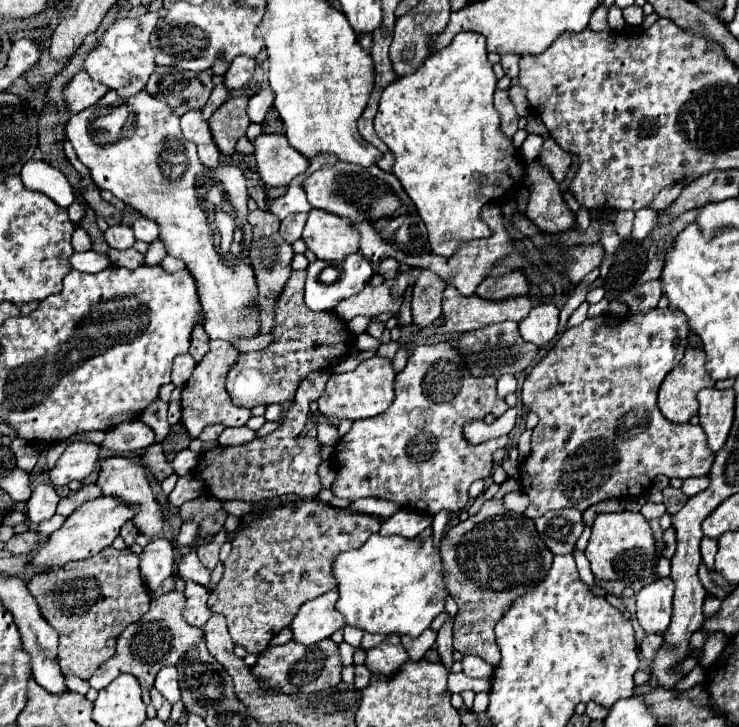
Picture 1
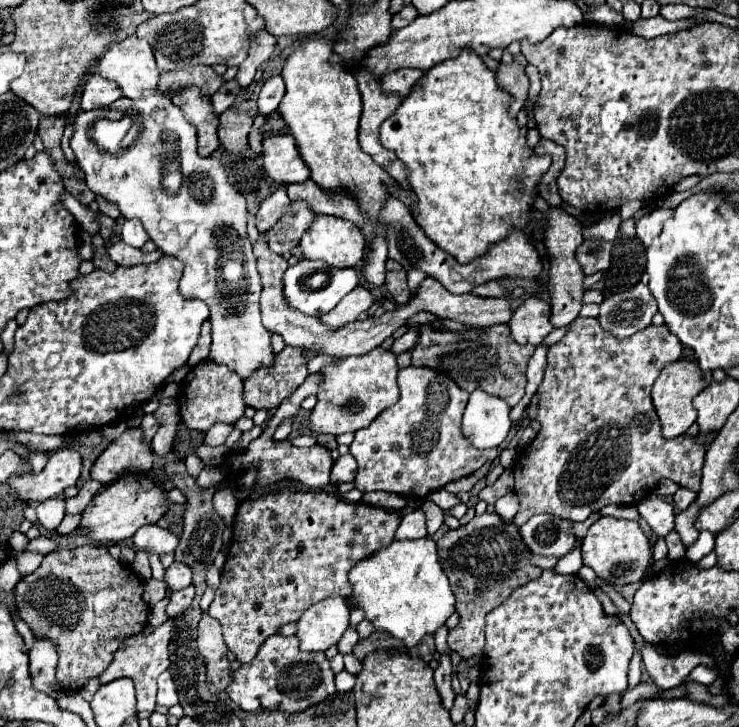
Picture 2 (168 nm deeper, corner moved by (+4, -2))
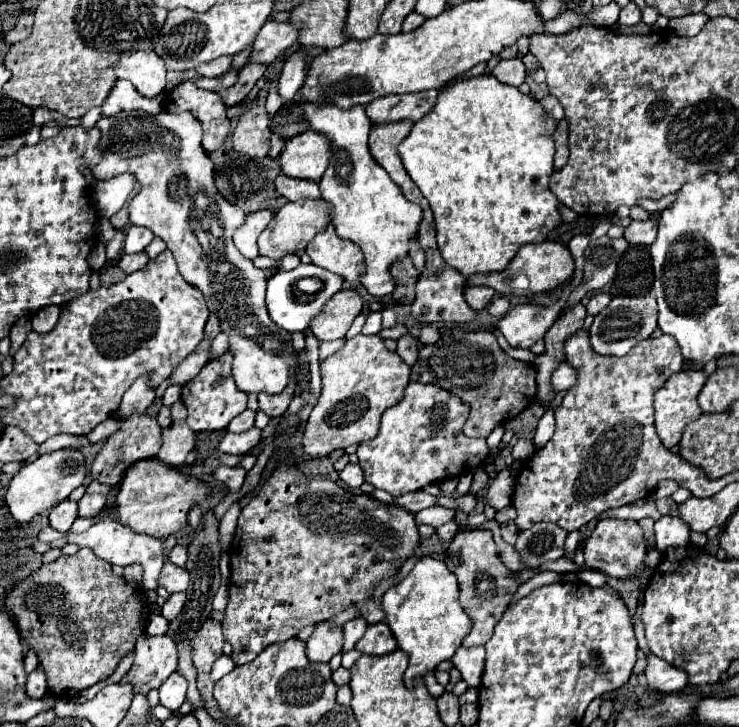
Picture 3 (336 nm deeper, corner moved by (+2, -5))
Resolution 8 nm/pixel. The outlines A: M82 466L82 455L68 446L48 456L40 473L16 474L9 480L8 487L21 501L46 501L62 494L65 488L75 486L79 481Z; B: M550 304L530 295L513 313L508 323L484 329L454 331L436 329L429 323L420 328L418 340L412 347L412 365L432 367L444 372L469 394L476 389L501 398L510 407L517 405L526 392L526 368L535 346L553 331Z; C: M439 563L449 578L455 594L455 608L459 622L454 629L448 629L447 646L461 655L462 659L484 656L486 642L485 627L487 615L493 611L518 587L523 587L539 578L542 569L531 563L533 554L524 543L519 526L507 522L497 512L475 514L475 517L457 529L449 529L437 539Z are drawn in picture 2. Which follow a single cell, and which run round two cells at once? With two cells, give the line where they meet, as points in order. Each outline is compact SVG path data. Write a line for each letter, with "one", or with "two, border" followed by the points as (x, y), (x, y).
A: one
B: two, border (508, 323), (510, 335), (519, 344), (529, 343), (534, 346)
C: one

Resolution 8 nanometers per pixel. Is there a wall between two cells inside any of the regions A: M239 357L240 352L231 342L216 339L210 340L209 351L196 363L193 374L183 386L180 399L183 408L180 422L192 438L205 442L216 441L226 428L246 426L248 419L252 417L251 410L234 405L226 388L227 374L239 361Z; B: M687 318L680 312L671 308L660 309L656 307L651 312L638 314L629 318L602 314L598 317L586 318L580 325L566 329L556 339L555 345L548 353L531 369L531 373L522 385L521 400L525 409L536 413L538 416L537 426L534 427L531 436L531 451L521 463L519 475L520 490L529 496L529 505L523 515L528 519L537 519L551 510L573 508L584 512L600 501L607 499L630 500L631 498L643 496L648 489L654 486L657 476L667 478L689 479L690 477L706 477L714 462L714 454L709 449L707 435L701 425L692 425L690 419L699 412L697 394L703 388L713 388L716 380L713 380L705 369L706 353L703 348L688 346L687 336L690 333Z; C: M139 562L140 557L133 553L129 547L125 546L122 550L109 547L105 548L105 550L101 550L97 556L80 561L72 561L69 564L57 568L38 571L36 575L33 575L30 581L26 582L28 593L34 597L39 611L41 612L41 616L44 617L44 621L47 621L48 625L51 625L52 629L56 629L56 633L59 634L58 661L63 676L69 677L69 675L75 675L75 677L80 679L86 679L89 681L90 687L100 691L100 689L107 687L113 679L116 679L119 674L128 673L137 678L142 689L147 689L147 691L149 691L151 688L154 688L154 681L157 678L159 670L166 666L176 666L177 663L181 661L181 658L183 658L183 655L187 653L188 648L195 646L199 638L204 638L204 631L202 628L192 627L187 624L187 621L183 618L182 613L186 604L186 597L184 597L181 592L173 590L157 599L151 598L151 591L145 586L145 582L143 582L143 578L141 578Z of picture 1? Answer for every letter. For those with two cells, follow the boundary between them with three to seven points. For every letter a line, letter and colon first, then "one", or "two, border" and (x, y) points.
A: two, border (225, 428), (221, 423), (211, 423), (198, 437)
B: two, border (688, 346), (657, 390), (660, 412), (672, 422), (688, 422)
C: two, border (152, 599), (142, 617), (129, 624), (118, 635), (115, 652), (92, 673), (89, 679)

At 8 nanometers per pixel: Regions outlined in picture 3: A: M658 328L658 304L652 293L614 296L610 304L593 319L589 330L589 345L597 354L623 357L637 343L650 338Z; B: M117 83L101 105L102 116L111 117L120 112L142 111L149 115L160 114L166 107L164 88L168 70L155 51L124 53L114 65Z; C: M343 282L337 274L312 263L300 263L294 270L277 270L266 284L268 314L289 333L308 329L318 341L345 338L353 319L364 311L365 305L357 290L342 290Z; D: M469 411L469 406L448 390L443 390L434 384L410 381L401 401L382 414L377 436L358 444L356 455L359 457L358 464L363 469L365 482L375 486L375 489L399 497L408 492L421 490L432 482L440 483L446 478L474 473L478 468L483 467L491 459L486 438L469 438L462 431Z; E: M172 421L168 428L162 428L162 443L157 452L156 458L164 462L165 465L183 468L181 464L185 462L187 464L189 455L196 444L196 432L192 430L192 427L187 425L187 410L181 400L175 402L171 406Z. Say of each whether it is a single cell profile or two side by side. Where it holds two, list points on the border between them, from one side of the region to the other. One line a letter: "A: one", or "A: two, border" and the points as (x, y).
A: one
B: two, border (118, 79), (126, 79), (146, 97), (154, 97), (163, 93)
C: two, border (341, 288), (308, 321), (308, 328)
D: one
E: one

